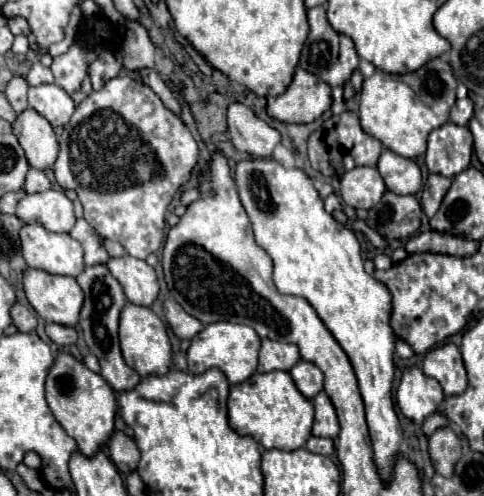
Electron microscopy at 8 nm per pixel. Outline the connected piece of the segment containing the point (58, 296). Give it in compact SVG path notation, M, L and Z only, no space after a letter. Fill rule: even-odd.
M27 268L23 276L23 290L29 304L45 322L77 326L83 292L75 278L53 276L37 268Z

